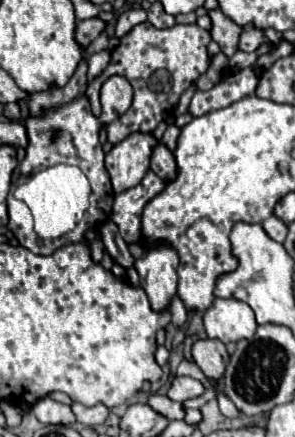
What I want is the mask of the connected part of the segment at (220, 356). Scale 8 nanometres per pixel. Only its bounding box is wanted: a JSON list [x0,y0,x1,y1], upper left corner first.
[193,339,229,381]

